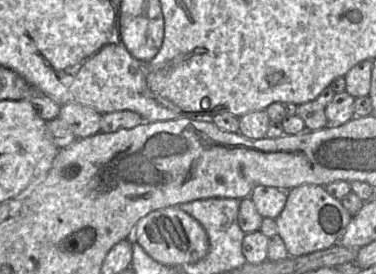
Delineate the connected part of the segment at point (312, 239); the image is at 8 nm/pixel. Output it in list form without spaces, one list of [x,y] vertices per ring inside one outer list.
[[[303,184],[289,190],[286,204],[276,218],[277,234],[284,241],[289,256],[299,257],[339,244],[351,218],[341,201],[329,195],[324,186]]]

